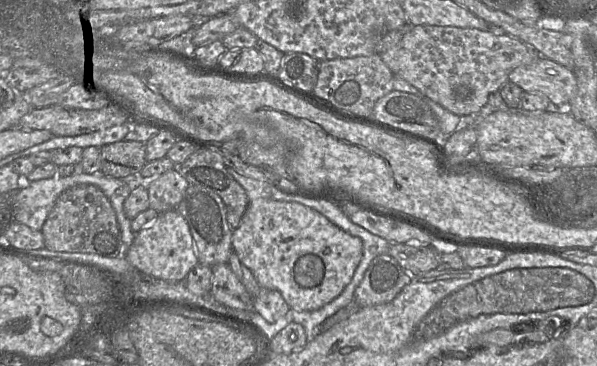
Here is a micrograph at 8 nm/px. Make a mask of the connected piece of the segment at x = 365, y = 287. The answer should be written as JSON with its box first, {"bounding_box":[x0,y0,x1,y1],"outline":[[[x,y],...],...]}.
{"bounding_box":[354,253,412,307],"outline":[[[382,253],[376,256],[367,268],[363,280],[355,290],[354,303],[358,307],[388,303],[411,280],[412,275],[389,253]]]}

